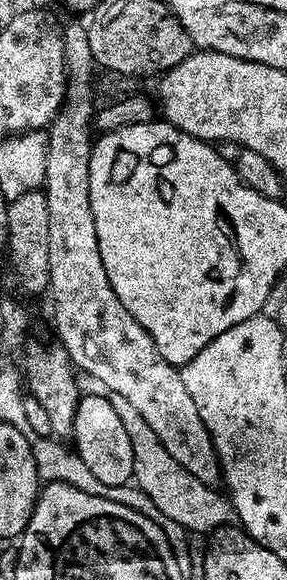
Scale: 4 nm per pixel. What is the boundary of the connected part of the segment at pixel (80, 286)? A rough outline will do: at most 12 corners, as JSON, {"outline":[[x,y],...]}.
{"outline":[[64,24],[46,131],[52,316],[81,373],[198,482],[216,447],[110,286],[90,206],[87,27]]}

